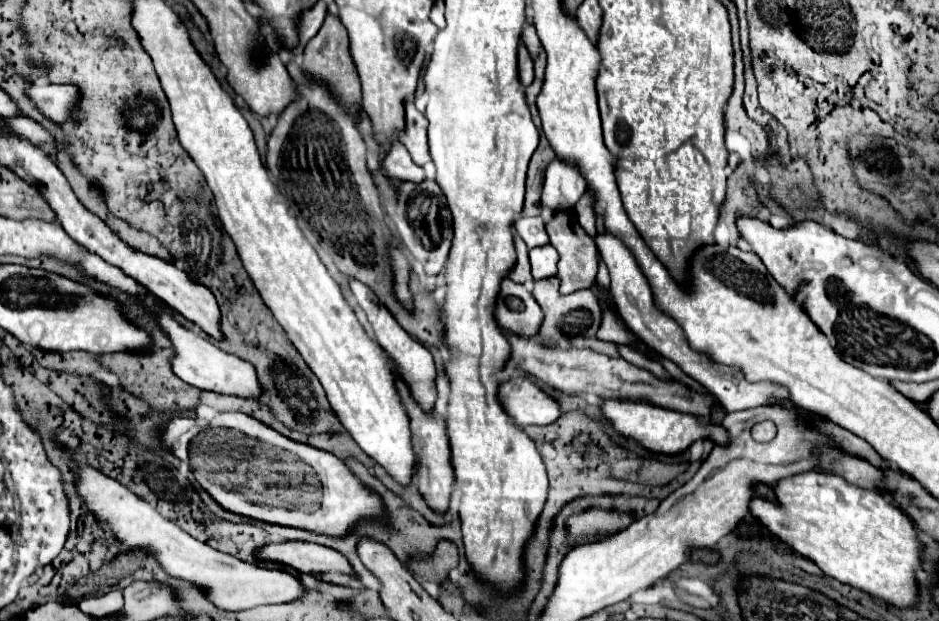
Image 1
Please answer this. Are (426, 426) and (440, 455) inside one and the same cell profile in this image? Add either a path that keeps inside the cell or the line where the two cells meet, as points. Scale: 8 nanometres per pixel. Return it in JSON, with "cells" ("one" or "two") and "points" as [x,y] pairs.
{"cells":"one","points":[[435,435],[435,452]]}

